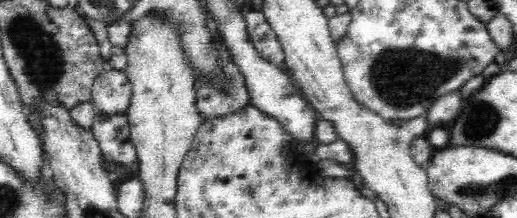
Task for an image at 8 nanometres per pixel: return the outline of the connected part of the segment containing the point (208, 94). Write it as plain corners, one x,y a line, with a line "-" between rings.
221,33
214,35
217,44
218,61
221,64
222,73
228,78
230,89
228,92
218,92
211,81
195,78
194,89
197,93
197,110
201,118
219,118
229,113
236,113
251,105
251,99
245,84
244,74
231,59
230,50
224,43

